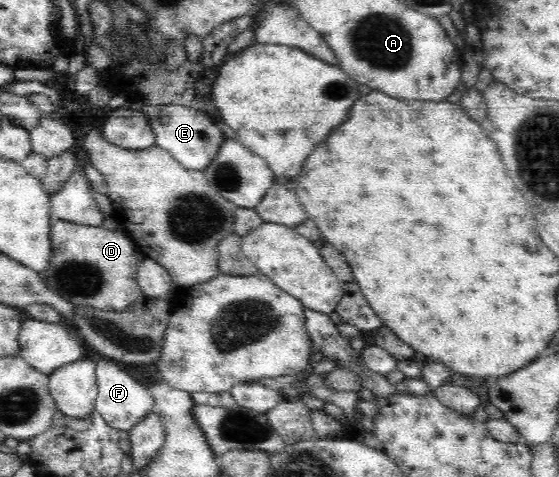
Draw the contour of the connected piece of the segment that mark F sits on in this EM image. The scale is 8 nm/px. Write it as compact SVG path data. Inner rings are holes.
M103 359L95 365L98 396L94 411L103 416L109 427L117 431L131 431L137 423L141 423L151 411L155 410L155 400L149 389L139 385L125 369L121 369L115 361Z

